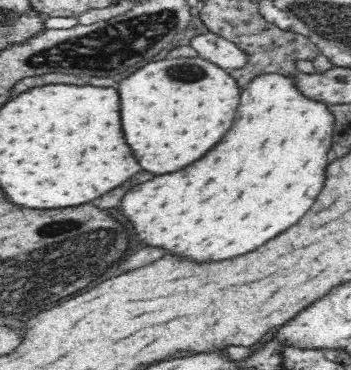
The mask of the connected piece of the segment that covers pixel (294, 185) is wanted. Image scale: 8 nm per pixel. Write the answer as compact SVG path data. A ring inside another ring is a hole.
M268 73L252 78L242 89L236 119L218 145L194 165L176 173L156 175L146 183L134 185L122 197L122 215L130 221L142 243L164 247L168 253L194 261L230 259L254 251L292 227L320 195L335 126L330 105L306 97L295 84L295 77L286 74Z

